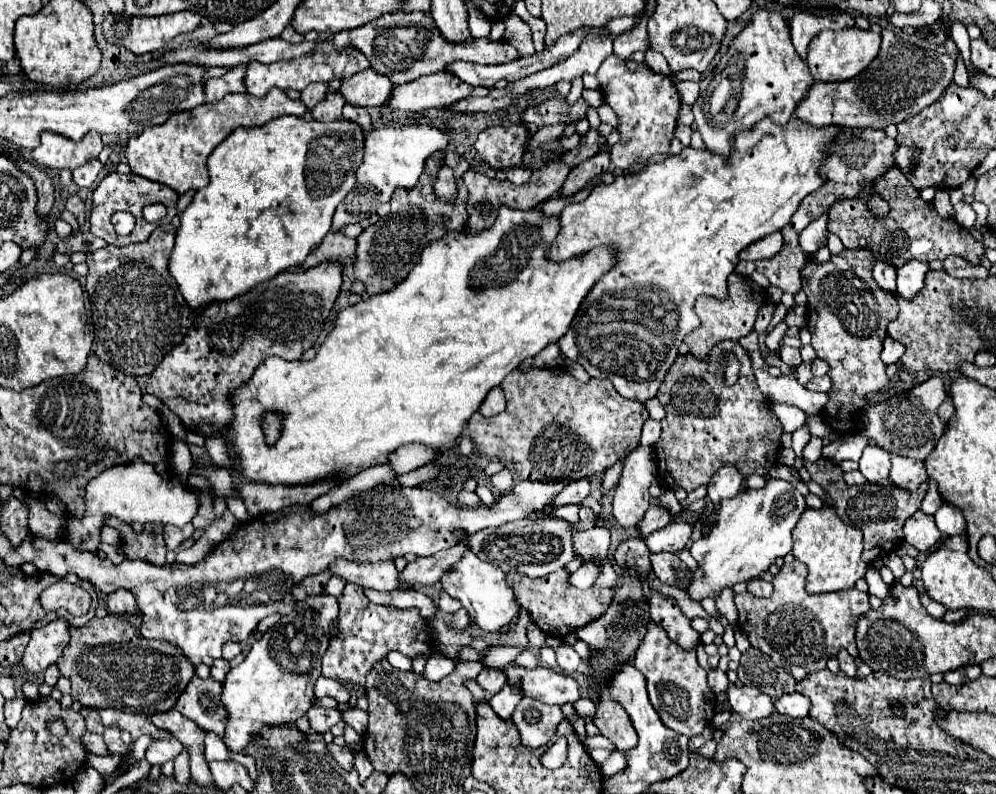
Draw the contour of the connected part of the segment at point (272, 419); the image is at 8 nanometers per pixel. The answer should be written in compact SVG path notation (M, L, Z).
M268 414L266 422L264 422L264 432L266 432L266 440L270 444L276 442L276 438L280 436L280 418L276 418L276 414Z

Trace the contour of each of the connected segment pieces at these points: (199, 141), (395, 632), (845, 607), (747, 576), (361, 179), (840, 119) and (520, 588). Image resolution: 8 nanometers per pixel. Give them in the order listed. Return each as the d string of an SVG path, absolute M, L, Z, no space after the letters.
M272 88L266 96L254 98L250 94L226 94L220 102L206 102L192 110L174 114L160 126L150 126L142 134L128 140L124 156L134 174L152 182L160 182L178 194L200 190L208 184L206 158L210 152L238 126L254 128L280 116L304 116L308 108L300 100L290 100L284 90Z
M346 584L344 594L338 598L338 602L340 602L342 634L330 640L330 646L322 658L322 676L338 680L350 694L352 694L350 684L356 684L362 688L362 692L366 692L364 684L372 666L382 658L386 658L386 654L392 650L402 652L412 660L418 656L430 658L434 654L440 654L440 650L434 646L430 624L420 616L418 608L398 610L392 606L386 608L386 606L372 604L366 598L362 586L356 586L356 584Z
M802 562L784 564L780 574L774 576L774 594L768 600L754 598L750 592L734 596L740 618L738 626L748 634L754 648L768 654L780 668L788 670L798 682L822 668L830 656L836 656L840 648L846 648L850 656L858 656L856 650L856 622L870 610L868 594L850 588L830 594L806 594L807 566Z
M768 478L762 490L746 490L736 498L722 500L718 512L718 524L712 532L694 542L690 554L698 562L698 570L692 572L692 582L686 592L694 602L704 598L720 598L724 588L732 588L738 582L750 582L760 578L778 558L784 558L792 550L792 528L806 510L804 496L784 480Z
M412 124L412 126L386 126L380 130L372 130L366 134L364 140L364 158L362 166L356 170L356 184L350 194L340 202L334 214L332 232L338 232L346 224L356 224L362 218L376 214L378 206L390 202L396 188L412 188L416 186L424 162L436 150L444 150L448 146L448 136L438 128L426 124Z
M884 28L880 54L872 60L868 70L844 82L814 82L808 90L808 98L802 98L800 106L796 106L794 116L812 126L842 124L886 128L888 124L900 124L938 100L952 82L954 64L952 56L916 48L892 30Z
M560 568L542 578L528 578L526 574L520 572L508 572L506 582L514 590L518 604L530 612L534 624L542 628L546 634L560 636L560 638L600 618L608 610L614 596L612 590L600 590L598 586L592 586L590 590L580 590L572 586L570 572L566 568Z

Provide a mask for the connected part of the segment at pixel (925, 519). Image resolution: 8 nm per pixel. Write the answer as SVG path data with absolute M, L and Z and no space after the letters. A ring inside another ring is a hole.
M916 512L904 524L904 540L920 552L930 552L934 546L938 546L938 542L942 540L942 534L934 522L934 516Z

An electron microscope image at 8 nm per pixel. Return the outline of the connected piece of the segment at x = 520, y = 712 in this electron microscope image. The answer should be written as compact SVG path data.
M522 698L516 706L512 722L518 728L524 746L540 748L554 738L556 728L564 718L566 716L562 714L560 706L546 706L540 700Z

